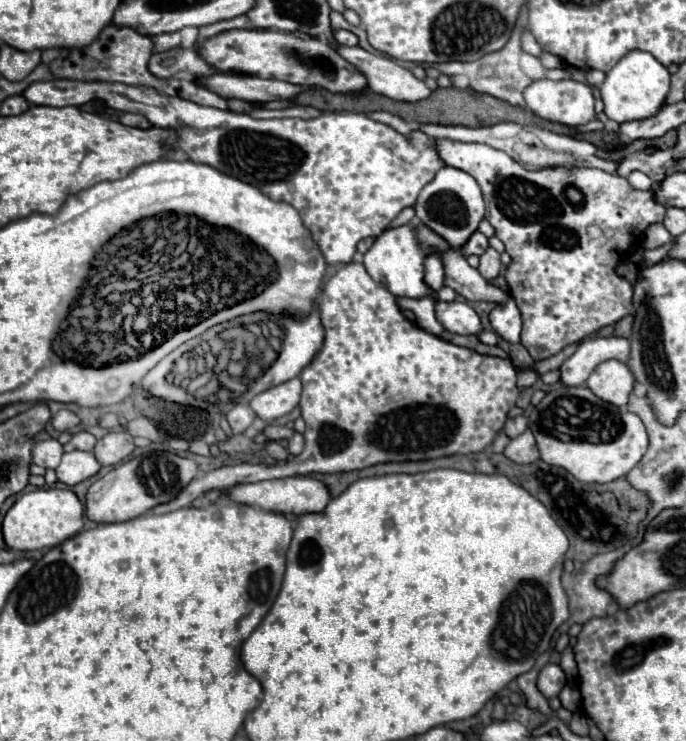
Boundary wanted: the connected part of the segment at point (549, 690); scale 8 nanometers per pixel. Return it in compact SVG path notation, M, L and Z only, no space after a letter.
M546 664L546 666L540 670L538 690L540 690L546 698L558 696L560 690L564 688L564 684L566 684L566 674L564 674L564 670L562 670L558 664Z

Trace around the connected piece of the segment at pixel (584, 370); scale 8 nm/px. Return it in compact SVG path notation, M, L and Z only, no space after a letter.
M598 336L584 340L580 348L562 364L562 382L566 386L582 386L592 370L610 358L626 362L630 354L630 340L622 336Z

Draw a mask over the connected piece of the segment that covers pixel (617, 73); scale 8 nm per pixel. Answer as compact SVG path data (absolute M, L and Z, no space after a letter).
M632 50L618 60L618 64L606 72L606 80L600 84L600 98L604 112L610 120L624 124L630 120L646 120L660 112L664 98L670 90L670 72L650 52Z

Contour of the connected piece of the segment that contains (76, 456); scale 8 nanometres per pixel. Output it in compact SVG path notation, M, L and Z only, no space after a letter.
M74 450L74 452L66 452L62 456L60 466L56 468L56 476L66 486L74 486L74 484L94 476L98 470L100 470L100 462L94 458L92 452Z

